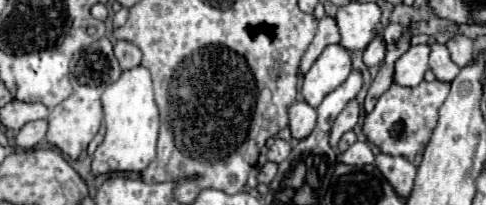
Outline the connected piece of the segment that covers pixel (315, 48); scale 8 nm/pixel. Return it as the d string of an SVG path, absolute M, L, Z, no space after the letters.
M323 17L323 19L319 21L319 29L317 29L315 39L313 39L311 45L307 47L305 55L301 57L301 63L299 63L299 77L303 77L303 75L309 71L309 67L315 63L315 59L323 53L323 49L325 49L329 43L339 43L339 31L337 31L335 19Z

